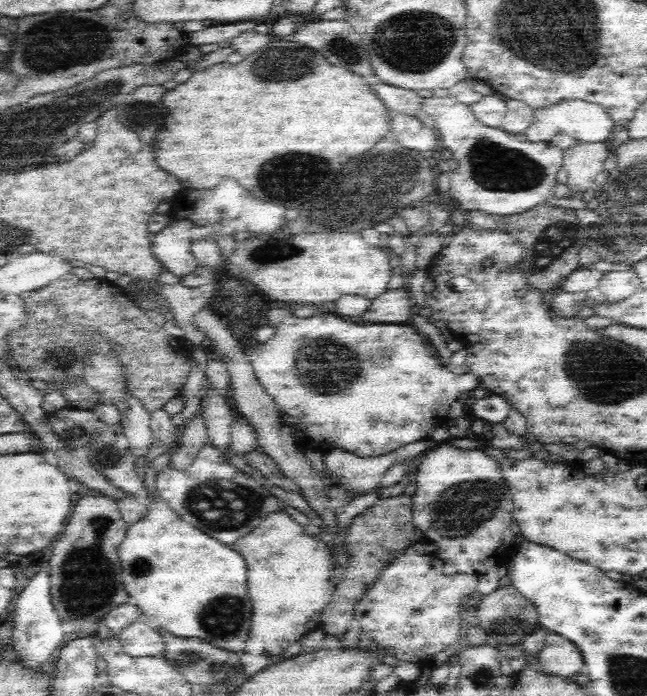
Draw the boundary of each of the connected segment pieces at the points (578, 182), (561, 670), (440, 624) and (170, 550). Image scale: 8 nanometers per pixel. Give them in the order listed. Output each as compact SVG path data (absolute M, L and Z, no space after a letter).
M607 142L579 143L564 151L564 168L568 171L566 185L571 192L584 194L604 176L604 162L610 151Z
M548 632L544 648L534 656L536 664L550 675L563 678L584 672L581 650L558 634Z
M414 544L404 547L399 555L392 559L371 584L364 598L355 606L357 625L363 629L363 635L375 644L391 650L397 659L416 664L431 665L434 654L446 650L450 644L456 643L460 634L460 604L465 596L477 591L478 575L460 574L446 575L442 573L443 564L436 554L422 555L414 549Z
M145 464L141 473L150 495L148 512L127 528L125 539L119 544L118 549L123 585L128 593L128 604L137 606L141 614L153 616L159 628L174 636L199 638L216 648L241 655L245 652L244 647L250 632L250 614L252 614L252 604L246 592L244 558L234 548L228 548L214 538L208 538L208 534L196 530L178 516L155 491L157 472L152 466Z

